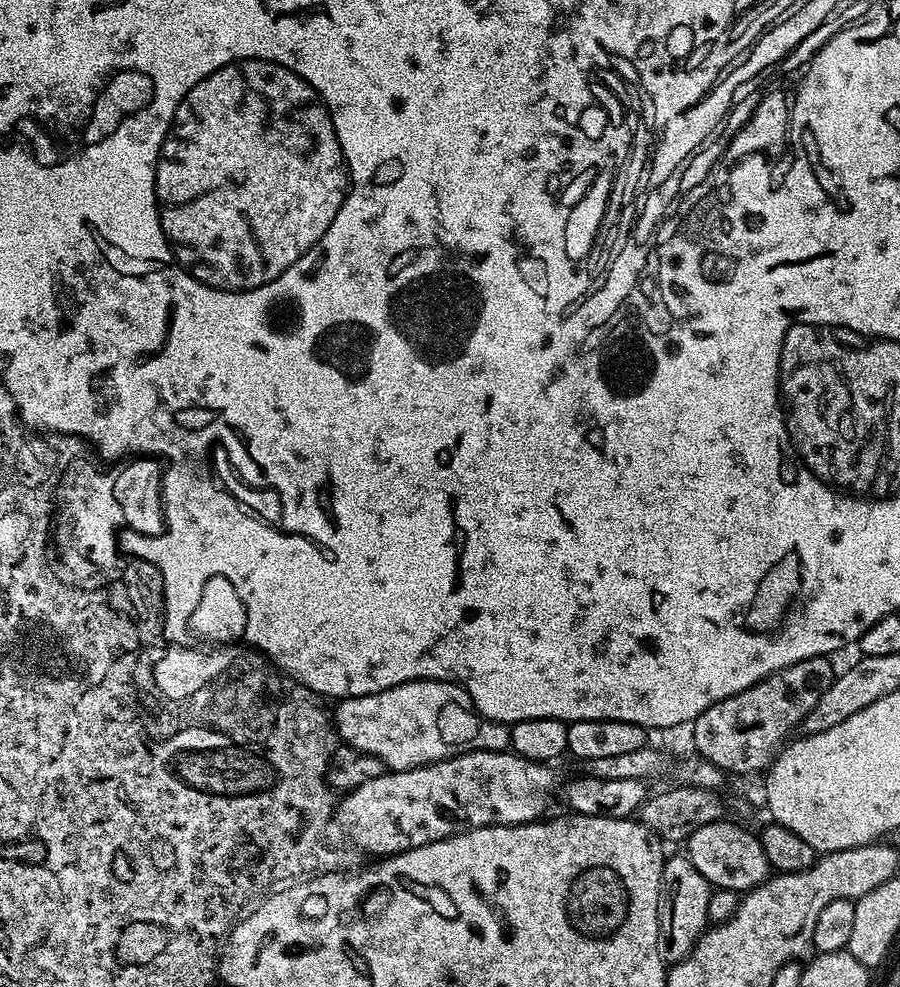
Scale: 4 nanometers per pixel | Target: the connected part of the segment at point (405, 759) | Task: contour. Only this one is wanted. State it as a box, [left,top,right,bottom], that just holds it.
[334,680,510,772]

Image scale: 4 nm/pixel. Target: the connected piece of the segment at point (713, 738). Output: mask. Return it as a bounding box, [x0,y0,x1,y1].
[690,656,834,776]

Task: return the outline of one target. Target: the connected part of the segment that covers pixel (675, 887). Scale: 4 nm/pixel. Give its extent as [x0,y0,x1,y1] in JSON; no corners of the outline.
[658,855,714,966]

